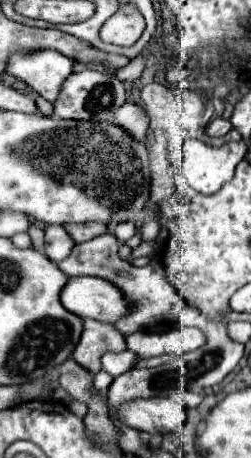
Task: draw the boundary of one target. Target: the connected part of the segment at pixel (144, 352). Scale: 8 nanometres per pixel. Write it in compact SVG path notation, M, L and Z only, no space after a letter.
M189 326L163 334L133 332L125 336L127 348L141 358L161 356L161 354L185 354L201 348L205 342L207 342L205 334L199 328L189 328Z

